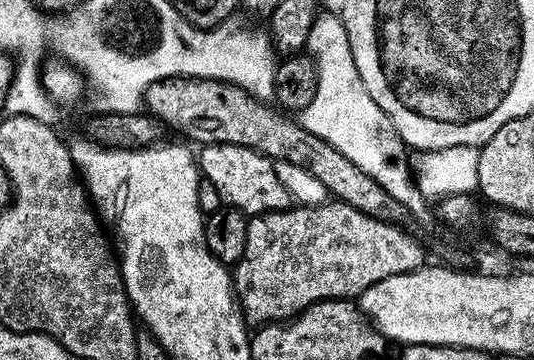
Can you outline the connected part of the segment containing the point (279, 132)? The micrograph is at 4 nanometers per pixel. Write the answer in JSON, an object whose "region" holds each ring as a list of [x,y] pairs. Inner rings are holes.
{"region":[[[162,79],[160,83],[149,85],[142,102],[160,123],[170,130],[172,127],[188,135],[192,144],[232,143],[253,149],[275,163],[290,161],[313,173],[313,177],[325,185],[328,196],[340,203],[353,205],[353,209],[386,223],[399,225],[404,222],[402,219],[408,218],[401,201],[389,197],[389,193],[385,193],[373,177],[353,165],[353,161],[349,161],[343,153],[337,153],[333,145],[304,130],[298,122],[293,123],[289,120],[292,118],[281,113],[277,115],[274,106],[271,108],[264,100],[253,98],[232,83],[222,83],[216,79]]]}

